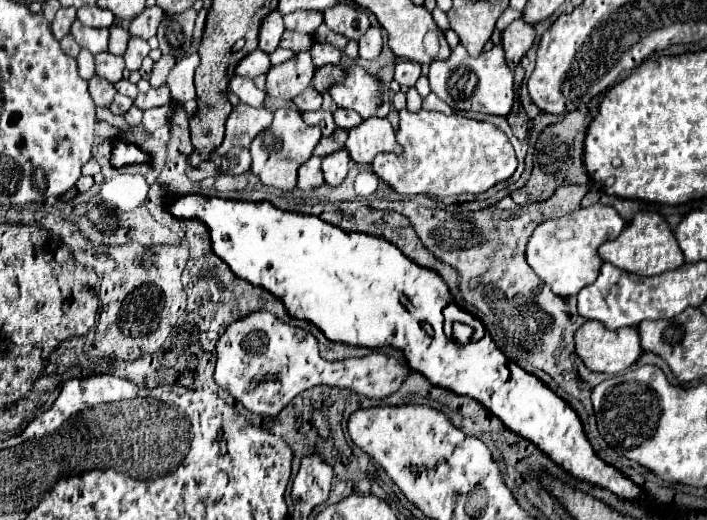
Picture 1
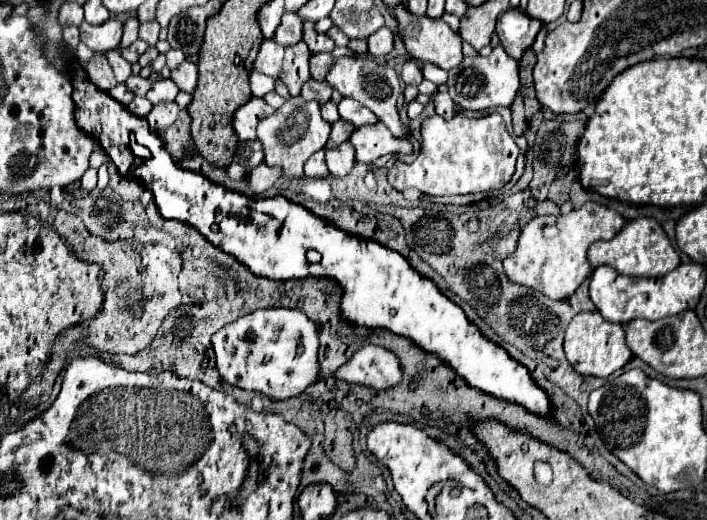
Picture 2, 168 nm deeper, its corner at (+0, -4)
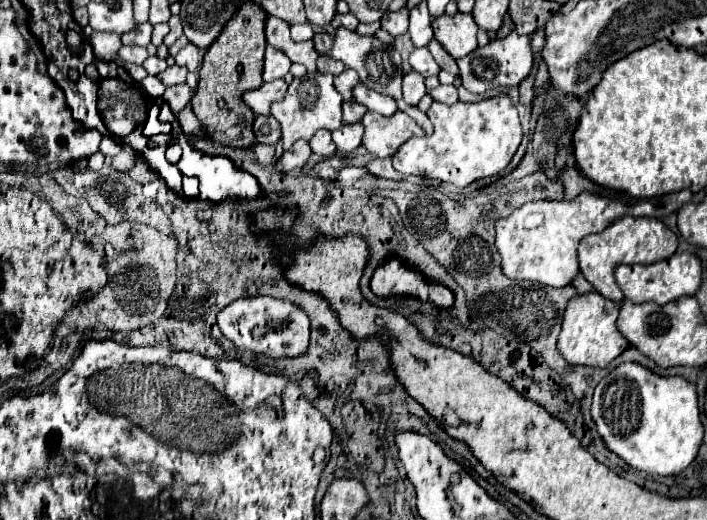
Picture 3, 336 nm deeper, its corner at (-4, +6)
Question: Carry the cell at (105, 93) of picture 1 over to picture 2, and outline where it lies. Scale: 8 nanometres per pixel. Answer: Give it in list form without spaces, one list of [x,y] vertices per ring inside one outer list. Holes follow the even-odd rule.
[[[97,52],[85,66],[85,72],[87,72],[87,78],[91,80],[91,84],[95,84],[101,92],[109,92],[111,88],[117,86],[113,74],[111,74],[111,66],[105,58],[105,54]]]

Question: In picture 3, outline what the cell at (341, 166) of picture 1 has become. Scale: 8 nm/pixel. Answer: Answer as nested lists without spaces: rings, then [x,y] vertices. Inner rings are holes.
[[[353,122],[353,124],[343,124],[333,132],[333,140],[337,144],[337,150],[341,154],[351,154],[357,146],[361,146],[361,136],[363,136],[363,124]]]

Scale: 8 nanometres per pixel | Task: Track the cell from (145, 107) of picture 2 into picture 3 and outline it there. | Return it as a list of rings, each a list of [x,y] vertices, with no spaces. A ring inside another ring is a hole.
[[[147,76],[147,78],[141,82],[141,86],[143,86],[143,90],[145,90],[149,96],[153,96],[153,98],[163,96],[163,92],[165,92],[165,84],[163,84],[157,76]]]

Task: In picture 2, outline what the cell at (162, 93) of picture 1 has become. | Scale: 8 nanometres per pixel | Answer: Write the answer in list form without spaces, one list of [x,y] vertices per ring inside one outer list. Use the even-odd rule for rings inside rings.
[[[163,78],[159,82],[155,82],[149,92],[147,92],[147,100],[151,104],[161,104],[161,102],[175,102],[175,96],[179,94],[179,88],[169,80]]]

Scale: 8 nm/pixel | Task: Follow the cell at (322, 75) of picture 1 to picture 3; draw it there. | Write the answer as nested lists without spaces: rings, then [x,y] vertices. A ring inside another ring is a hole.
[[[317,32],[317,34],[313,36],[313,42],[315,42],[315,50],[317,50],[321,56],[329,56],[331,46],[333,46],[333,38],[331,38],[327,32]]]

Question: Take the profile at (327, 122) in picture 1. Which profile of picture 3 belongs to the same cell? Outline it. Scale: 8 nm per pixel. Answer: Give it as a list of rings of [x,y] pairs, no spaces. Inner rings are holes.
[[[345,68],[339,76],[335,76],[335,88],[339,90],[339,94],[343,96],[343,100],[351,100],[353,98],[353,88],[355,84],[359,84],[359,76],[355,70]]]

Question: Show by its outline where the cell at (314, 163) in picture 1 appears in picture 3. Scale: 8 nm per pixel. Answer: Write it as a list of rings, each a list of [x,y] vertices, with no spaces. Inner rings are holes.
[[[329,130],[315,132],[315,136],[311,138],[311,148],[319,156],[327,156],[327,158],[333,156],[335,154],[335,142],[331,140],[331,132]]]

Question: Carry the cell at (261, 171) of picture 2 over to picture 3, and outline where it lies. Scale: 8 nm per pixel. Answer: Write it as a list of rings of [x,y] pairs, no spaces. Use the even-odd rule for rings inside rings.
[[[299,140],[299,142],[295,142],[295,144],[281,156],[279,168],[281,168],[283,172],[291,172],[291,170],[295,170],[295,168],[303,168],[303,166],[307,164],[307,160],[311,158],[311,154],[313,154],[313,150],[311,150],[309,142],[307,142],[307,140]]]

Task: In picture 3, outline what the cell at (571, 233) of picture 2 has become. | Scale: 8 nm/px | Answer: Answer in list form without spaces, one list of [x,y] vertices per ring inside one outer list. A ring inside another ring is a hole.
[[[683,190],[677,194],[667,194],[663,198],[643,200],[635,206],[625,206],[623,202],[595,196],[591,192],[581,192],[577,198],[569,202],[531,200],[517,208],[515,212],[511,212],[509,216],[499,218],[495,222],[495,246],[501,256],[501,270],[505,276],[515,280],[531,280],[555,288],[567,286],[579,274],[577,244],[585,236],[603,232],[613,220],[621,218],[623,214],[663,218],[685,204],[683,196],[691,196],[691,192]]]

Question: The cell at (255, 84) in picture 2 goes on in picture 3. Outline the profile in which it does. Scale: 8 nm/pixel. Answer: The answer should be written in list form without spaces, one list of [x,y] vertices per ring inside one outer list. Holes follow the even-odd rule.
[[[267,44],[265,50],[265,64],[263,64],[263,80],[275,80],[275,78],[283,78],[291,68],[291,60],[287,58],[287,54],[281,48],[275,48],[271,44]]]

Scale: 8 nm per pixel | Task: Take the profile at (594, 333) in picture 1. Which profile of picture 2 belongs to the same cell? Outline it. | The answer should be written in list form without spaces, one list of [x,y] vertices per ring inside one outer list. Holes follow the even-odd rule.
[[[579,312],[565,330],[565,356],[579,374],[607,378],[621,370],[633,358],[633,352],[625,342],[623,326],[603,322],[601,314],[597,312]]]

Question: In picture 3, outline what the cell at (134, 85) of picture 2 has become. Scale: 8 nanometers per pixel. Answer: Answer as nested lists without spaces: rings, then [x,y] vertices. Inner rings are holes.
[[[151,56],[151,58],[147,58],[147,60],[143,62],[143,68],[147,70],[147,74],[155,76],[155,74],[159,74],[159,72],[163,72],[163,70],[167,68],[167,62],[161,60],[161,58],[157,58],[157,56]]]

